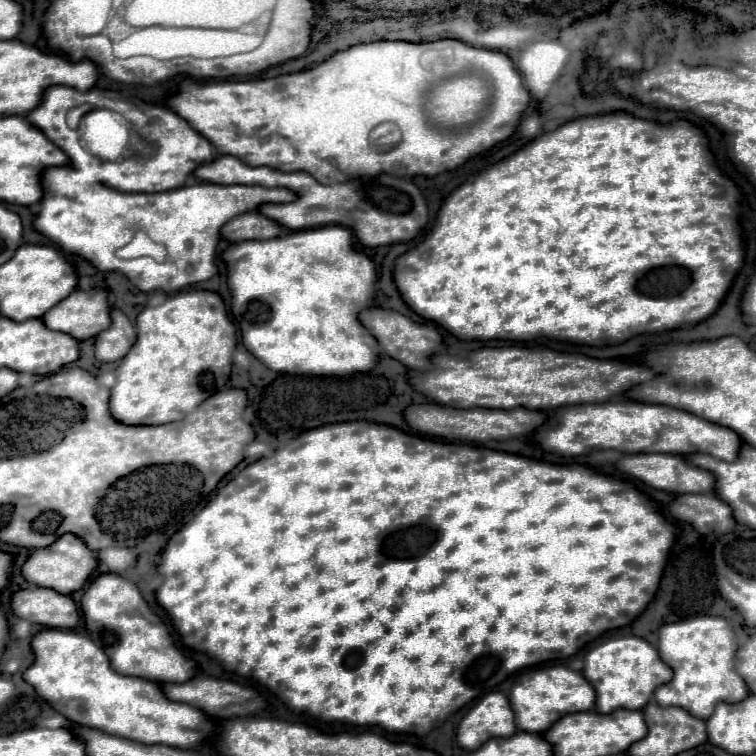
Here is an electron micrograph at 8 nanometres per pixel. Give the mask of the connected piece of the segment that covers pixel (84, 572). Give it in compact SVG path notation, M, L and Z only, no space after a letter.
M66 533L54 545L48 545L46 549L34 549L32 555L28 557L28 561L24 563L22 573L34 585L48 587L48 589L54 589L58 593L70 595L74 591L82 589L96 569L98 569L98 553L92 551L86 545L86 541L82 541L80 537Z

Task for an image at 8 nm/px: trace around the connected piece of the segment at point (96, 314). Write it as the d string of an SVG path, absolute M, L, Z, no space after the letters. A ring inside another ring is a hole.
M94 287L88 291L74 291L44 317L44 325L68 333L78 341L98 335L110 327L110 291L106 287Z

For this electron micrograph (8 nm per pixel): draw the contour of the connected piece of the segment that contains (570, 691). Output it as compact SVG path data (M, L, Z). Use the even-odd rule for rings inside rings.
M565 665L538 667L522 673L516 685L510 691L510 705L516 715L516 725L520 731L528 733L544 733L558 721L558 717L566 713L588 711L594 707L594 689L590 689L590 681Z

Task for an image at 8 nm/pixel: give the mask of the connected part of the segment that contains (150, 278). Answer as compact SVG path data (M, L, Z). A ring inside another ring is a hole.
M68 165L46 169L42 173L42 189L42 209L34 221L34 227L40 233L58 243L66 253L82 255L100 271L122 271L138 285L138 289L162 289L166 293L206 281L218 273L216 249L226 221L232 221L238 213L256 211L266 201L290 203L298 199L298 195L290 189L216 183L196 183L164 193L122 193L96 179L80 179ZM138 231L148 233L154 243L166 247L168 257L164 263L156 263L146 257L116 257L116 251L130 243Z

